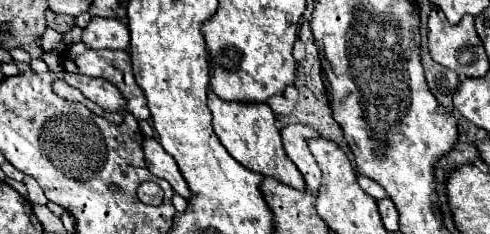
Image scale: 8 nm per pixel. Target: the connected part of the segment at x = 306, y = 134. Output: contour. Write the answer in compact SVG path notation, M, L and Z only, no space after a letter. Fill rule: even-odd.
M288 124L280 130L280 134L282 134L282 142L284 142L284 150L286 150L288 158L302 172L310 192L316 192L320 186L320 180L322 180L322 172L308 150L308 140L318 138L320 132L312 126L304 126L304 124Z

